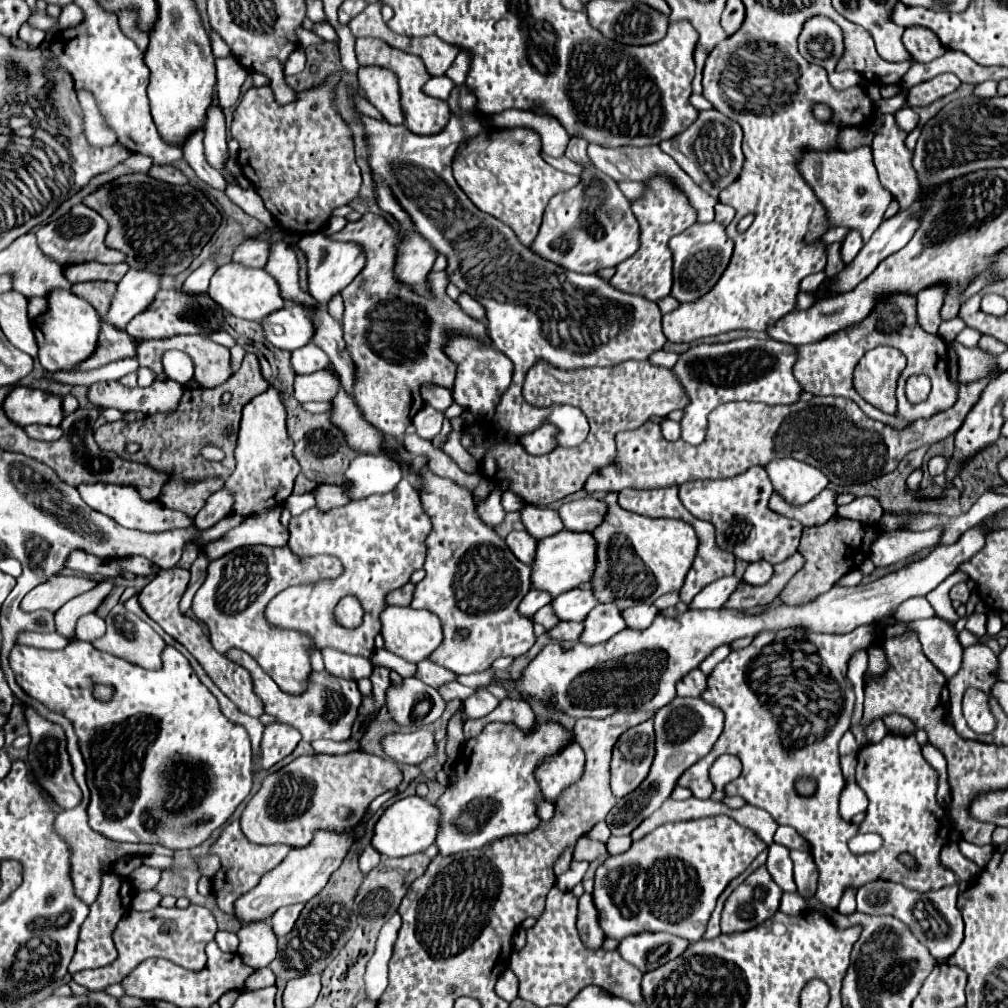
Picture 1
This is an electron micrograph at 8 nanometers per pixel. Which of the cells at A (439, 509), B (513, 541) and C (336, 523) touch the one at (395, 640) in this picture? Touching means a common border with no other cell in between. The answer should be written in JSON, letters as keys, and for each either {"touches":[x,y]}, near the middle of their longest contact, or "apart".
{"A":{"touches":[440,625]},"B":"apart","C":{"touches":[380,620]}}

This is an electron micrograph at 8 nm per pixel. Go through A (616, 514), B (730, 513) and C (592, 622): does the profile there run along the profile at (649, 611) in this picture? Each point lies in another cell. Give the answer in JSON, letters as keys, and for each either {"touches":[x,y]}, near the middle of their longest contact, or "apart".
{"A":{"touches":[636,604]},"B":"apart","C":{"touches":[623,619]}}

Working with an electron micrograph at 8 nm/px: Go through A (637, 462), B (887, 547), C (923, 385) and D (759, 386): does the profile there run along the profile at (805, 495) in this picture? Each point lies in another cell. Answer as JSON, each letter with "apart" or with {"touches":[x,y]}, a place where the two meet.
{"A":{"touches":[803,462]},"B":"apart","C":"apart","D":"apart"}

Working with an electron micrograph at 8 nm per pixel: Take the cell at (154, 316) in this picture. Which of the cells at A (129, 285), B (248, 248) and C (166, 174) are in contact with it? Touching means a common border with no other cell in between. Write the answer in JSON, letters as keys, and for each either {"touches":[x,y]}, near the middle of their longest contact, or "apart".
{"A":{"touches":[143,309]},"B":"apart","C":"apart"}

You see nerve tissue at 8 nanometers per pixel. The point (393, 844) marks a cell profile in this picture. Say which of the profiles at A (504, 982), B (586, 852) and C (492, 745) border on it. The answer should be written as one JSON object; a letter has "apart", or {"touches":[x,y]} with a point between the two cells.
{"A":"apart","B":"apart","C":{"touches":[439,822]}}

